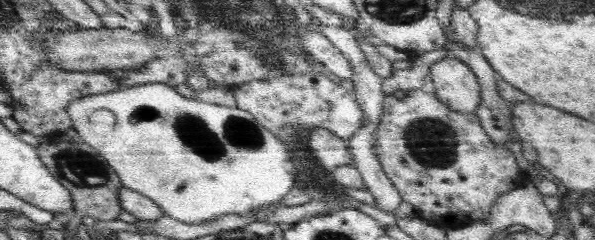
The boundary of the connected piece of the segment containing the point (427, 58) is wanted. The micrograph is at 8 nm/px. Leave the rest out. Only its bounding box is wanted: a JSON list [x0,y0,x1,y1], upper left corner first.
[381,48,446,97]

